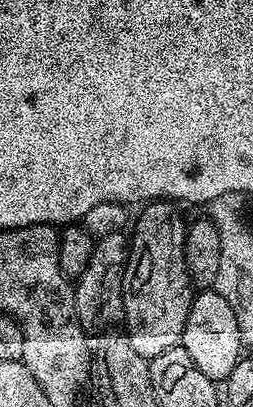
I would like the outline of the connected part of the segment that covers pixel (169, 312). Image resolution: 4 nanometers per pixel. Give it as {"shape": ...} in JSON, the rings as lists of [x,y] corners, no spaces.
{"shape":[[[172,202],[145,203],[130,232],[132,265],[124,290],[123,323],[128,324],[126,333],[135,353],[148,361],[158,354],[166,354],[166,350],[180,347],[194,295],[194,285],[184,262],[188,224],[176,208],[179,207]]]}

